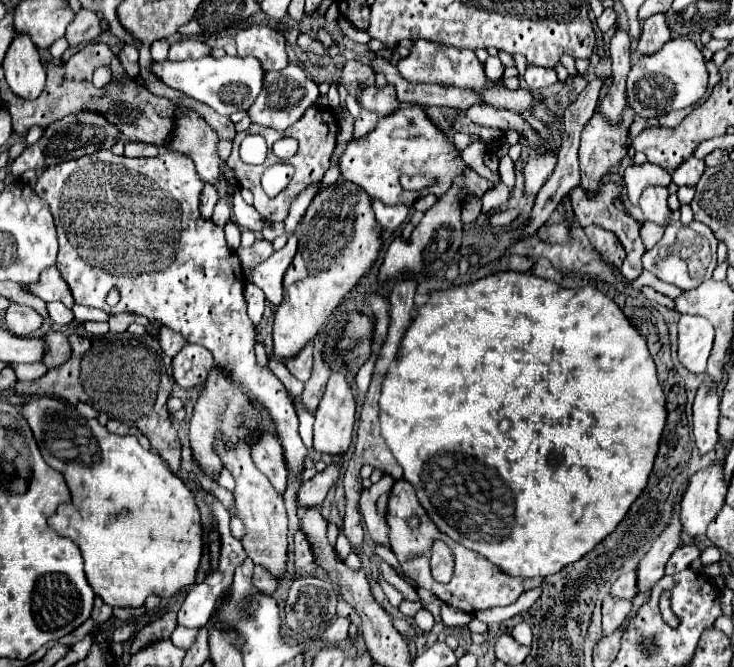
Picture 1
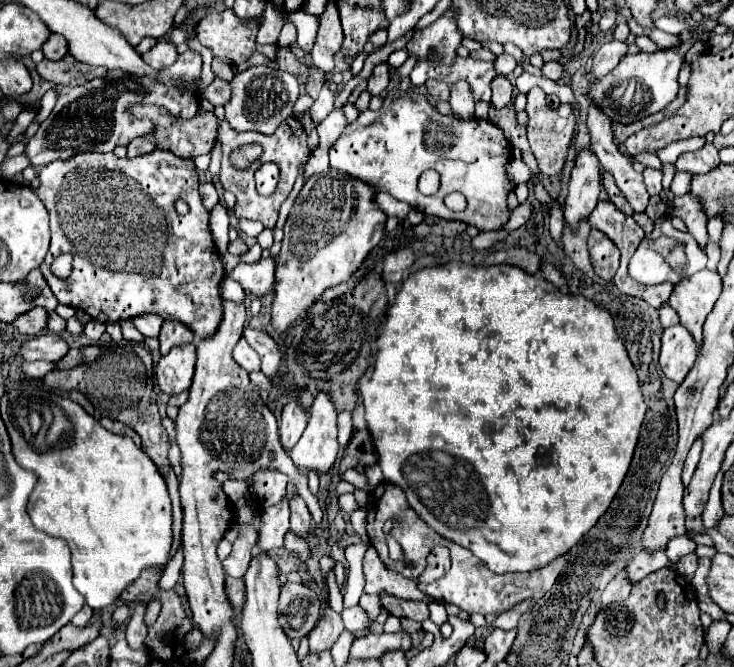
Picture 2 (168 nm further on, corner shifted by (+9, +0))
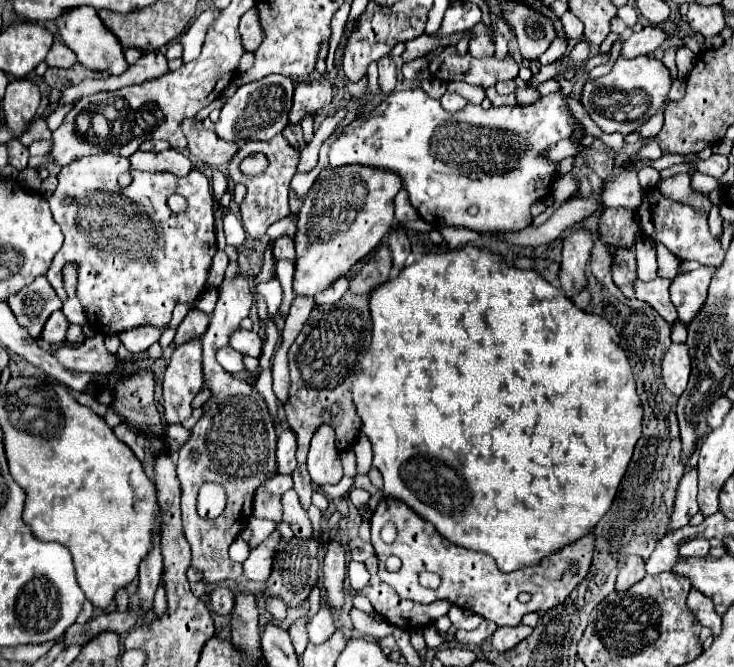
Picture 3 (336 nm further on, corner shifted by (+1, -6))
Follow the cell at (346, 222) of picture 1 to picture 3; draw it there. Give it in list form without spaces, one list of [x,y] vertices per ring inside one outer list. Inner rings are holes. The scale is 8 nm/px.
[[[344,165],[328,167],[308,191],[298,215],[296,243],[296,295],[314,297],[318,291],[350,271],[350,267],[368,255],[394,223],[394,197],[402,187],[400,175],[378,167]]]

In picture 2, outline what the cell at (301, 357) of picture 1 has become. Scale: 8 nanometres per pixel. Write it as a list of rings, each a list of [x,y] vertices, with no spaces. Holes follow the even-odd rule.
[[[248,325],[244,327],[242,335],[252,345],[252,349],[260,355],[262,373],[268,375],[268,377],[278,375],[280,369],[282,369],[282,359],[284,359],[284,353],[282,353],[280,345],[266,331],[256,331],[256,329],[250,329]]]

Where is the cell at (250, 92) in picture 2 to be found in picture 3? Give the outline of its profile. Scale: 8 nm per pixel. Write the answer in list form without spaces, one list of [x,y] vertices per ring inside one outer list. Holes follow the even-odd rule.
[[[268,75],[260,81],[242,85],[222,107],[220,119],[214,123],[214,133],[220,139],[232,141],[236,145],[244,145],[246,141],[266,141],[278,135],[288,121],[288,111],[292,107],[292,93],[294,83],[290,77],[284,75]]]

